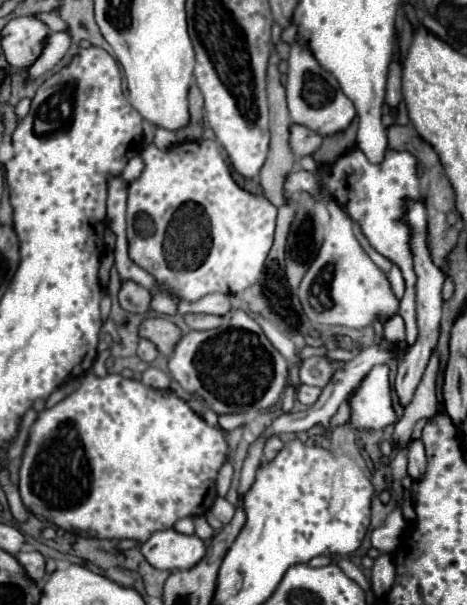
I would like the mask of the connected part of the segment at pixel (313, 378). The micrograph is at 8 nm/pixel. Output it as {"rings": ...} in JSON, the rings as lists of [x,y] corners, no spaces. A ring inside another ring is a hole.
{"rings":[[[310,357],[300,367],[300,381],[304,385],[316,385],[326,387],[334,375],[336,367],[328,357]]]}

